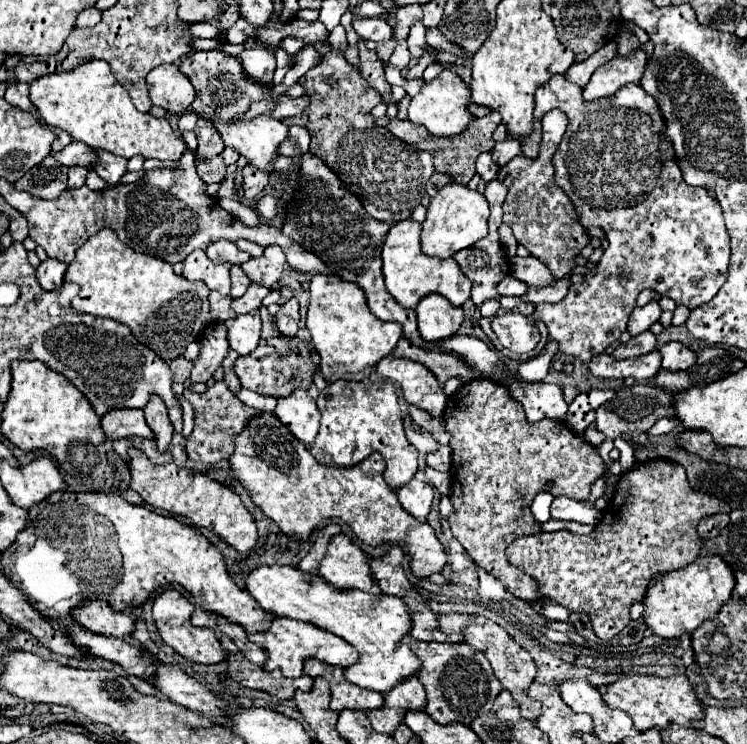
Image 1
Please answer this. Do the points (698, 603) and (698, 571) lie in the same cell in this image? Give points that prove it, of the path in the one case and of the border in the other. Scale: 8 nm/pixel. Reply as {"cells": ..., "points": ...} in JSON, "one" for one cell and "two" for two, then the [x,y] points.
{"cells":"one","points":[[700,587]]}

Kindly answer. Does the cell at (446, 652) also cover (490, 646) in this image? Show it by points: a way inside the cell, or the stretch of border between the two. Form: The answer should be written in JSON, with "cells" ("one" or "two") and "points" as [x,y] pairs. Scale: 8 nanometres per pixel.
{"cells":"two","points":[[465,642],[486,656],[496,679],[502,684],[503,690]]}

